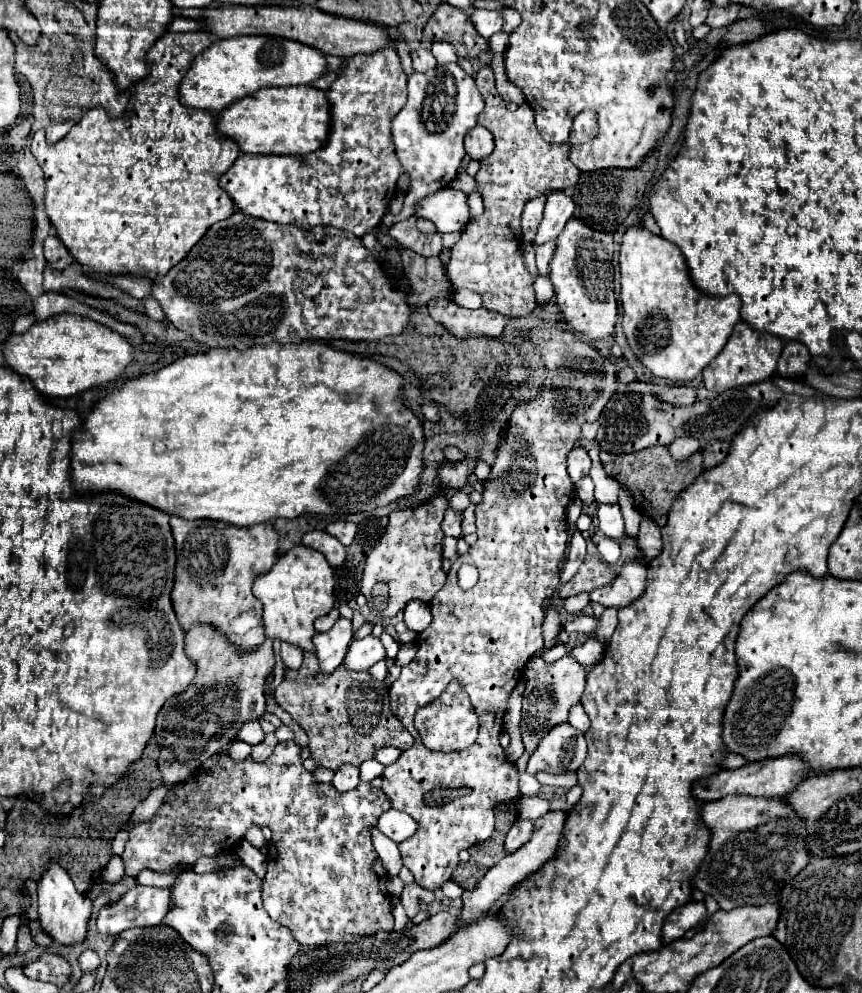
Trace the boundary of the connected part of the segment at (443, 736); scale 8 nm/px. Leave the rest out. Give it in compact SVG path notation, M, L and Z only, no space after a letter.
M453 680L435 702L419 708L419 712L415 714L415 728L417 728L423 744L429 750L465 750L465 748L469 748L477 740L479 722L477 722L475 708L473 708L465 688L461 686L461 682Z

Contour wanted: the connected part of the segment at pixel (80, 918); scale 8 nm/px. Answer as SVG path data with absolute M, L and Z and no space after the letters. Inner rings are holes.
M59 864L49 866L49 870L43 874L39 882L39 922L41 922L43 932L47 932L51 940L63 946L79 944L87 938L91 908L93 908L91 900L87 896L81 896L75 890L69 874Z

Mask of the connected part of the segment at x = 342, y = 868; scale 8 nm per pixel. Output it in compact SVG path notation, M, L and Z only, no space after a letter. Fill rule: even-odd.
M293 740L291 742L281 742L275 752L271 754L271 758L267 758L265 762L255 762L251 756L247 756L245 760L241 762L235 762L229 758L227 752L221 752L219 754L219 760L217 760L217 766L215 768L209 768L209 770L201 770L197 772L193 778L177 784L171 788L169 796L165 798L165 804L159 808L159 812L155 814L155 818L151 820L145 820L145 822L139 822L135 824L131 830L129 830L129 840L125 844L125 852L123 852L123 864L125 864L125 874L131 876L131 878L137 878L137 874L145 868L149 870L155 870L155 872L177 872L177 870L187 870L191 868L199 856L215 856L215 854L221 854L222 852L230 852L231 847L237 846L239 840L243 840L246 836L247 830L251 826L267 826L271 832L273 832L273 838L271 838L271 852L269 852L269 864L267 864L267 876L263 878L263 904L265 904L265 910L269 912L269 916L273 920L277 920L279 924L287 926L293 934L293 938L301 944L301 946L307 946L307 948L325 948L325 946L331 946L331 944L339 944L339 942L355 942L357 938L363 938L363 936L375 936L377 932L391 932L393 930L393 914L391 914L391 904L389 904L389 892L387 892L387 870L383 868L373 844L371 844L371 828L377 824L377 818L387 812L391 808L391 802L387 800L387 796L383 794L381 788L373 786L373 784L367 784L367 782L361 782L355 790L351 792L339 792L335 790L333 784L319 784L311 772L307 772L303 768L303 762L299 758L301 754L301 748L299 744L295 744Z

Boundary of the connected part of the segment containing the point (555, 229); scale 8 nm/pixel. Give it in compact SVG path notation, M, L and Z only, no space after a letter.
M551 192L547 196L545 216L543 216L543 222L539 224L535 244L543 244L551 238L557 238L563 232L567 220L573 216L573 210L575 210L573 198L569 198L563 192Z

